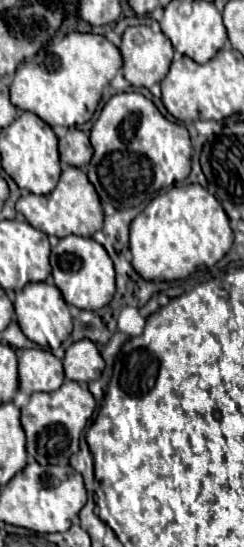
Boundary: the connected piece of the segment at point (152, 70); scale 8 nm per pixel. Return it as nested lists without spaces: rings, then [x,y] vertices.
[[[132,26],[122,34],[120,52],[124,56],[124,78],[140,88],[152,88],[158,84],[172,62],[172,42],[150,26]]]

